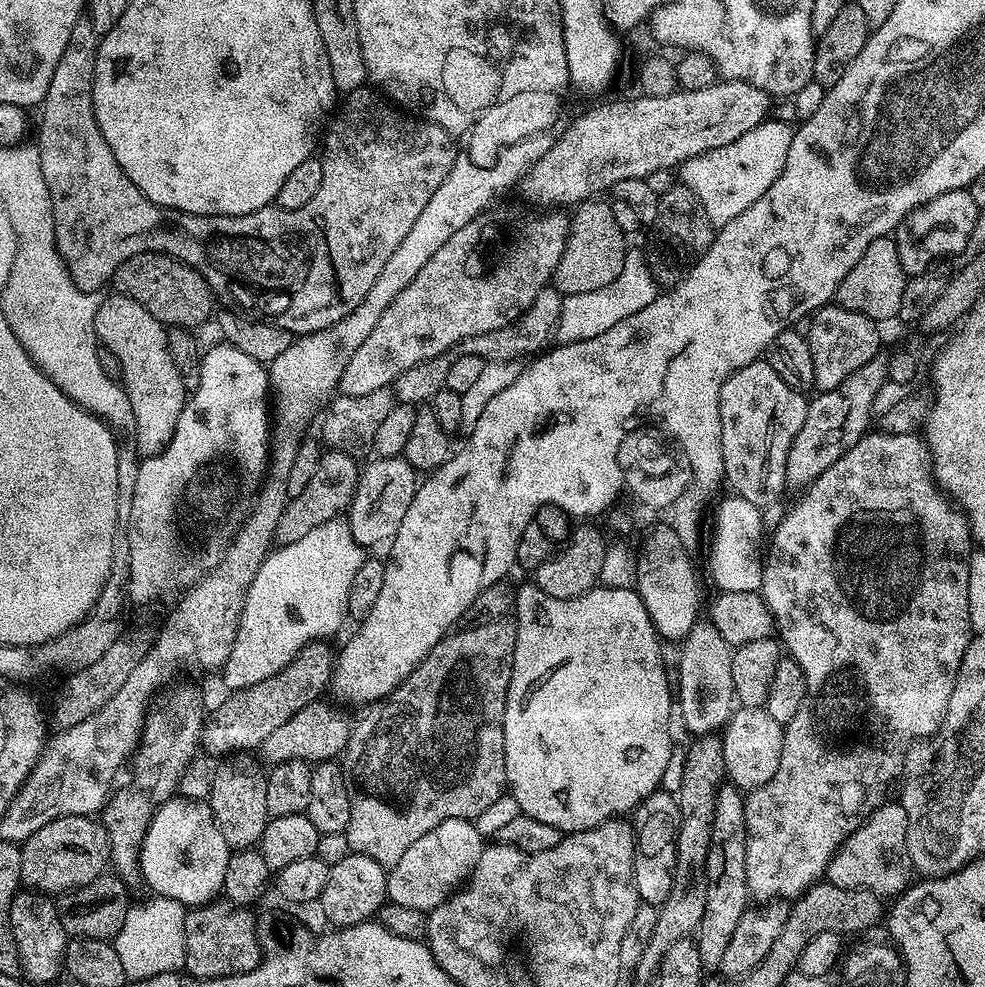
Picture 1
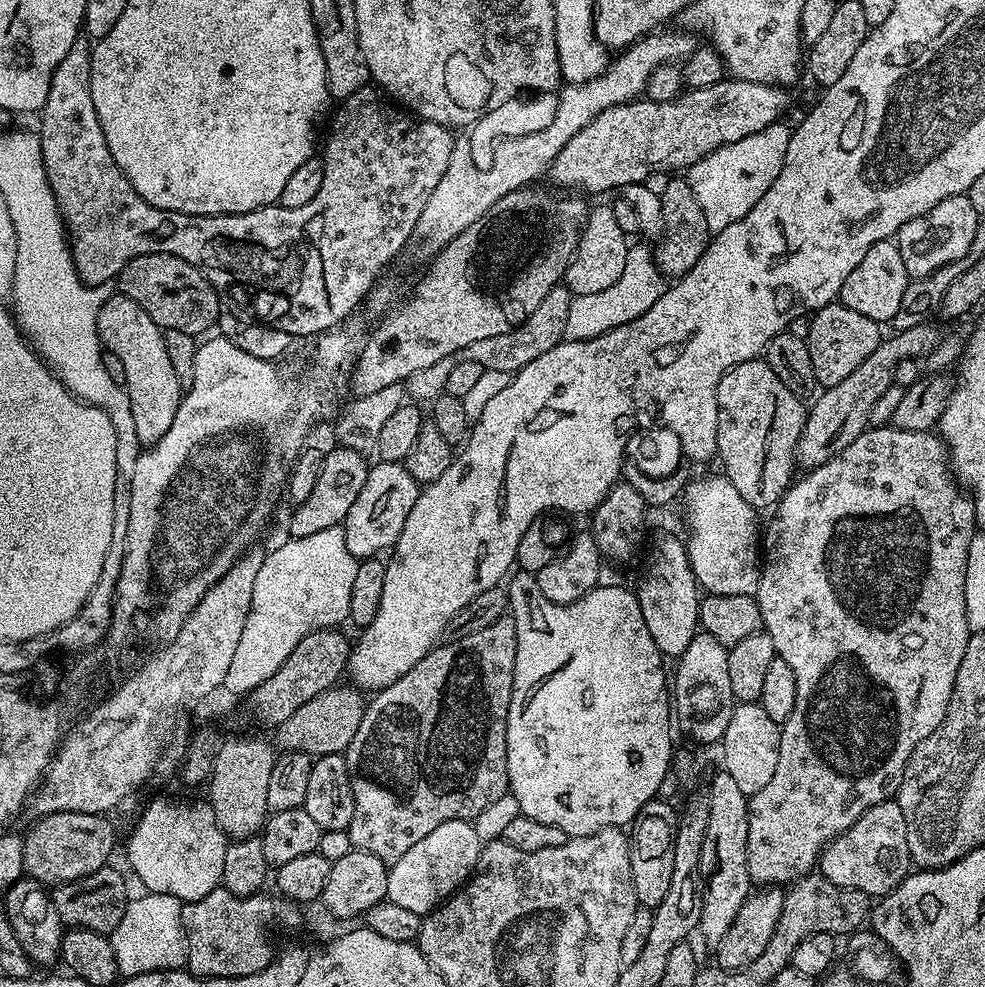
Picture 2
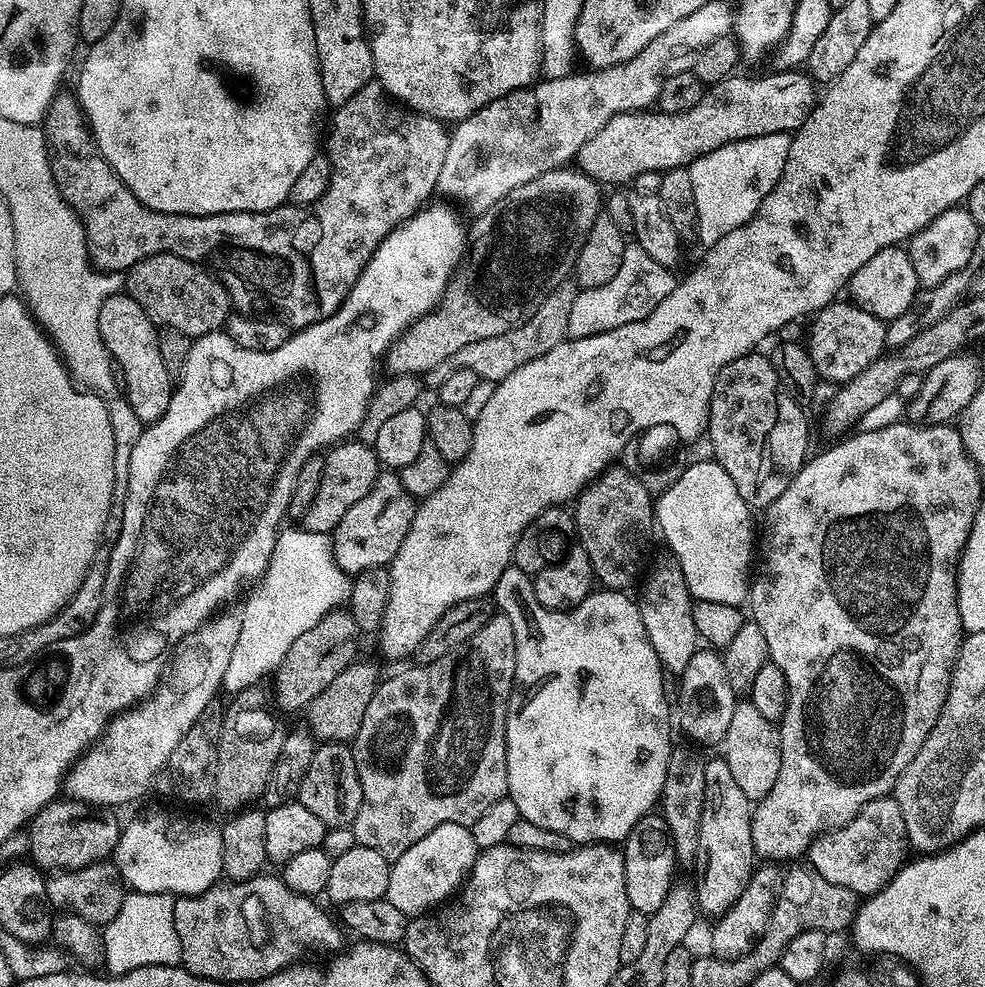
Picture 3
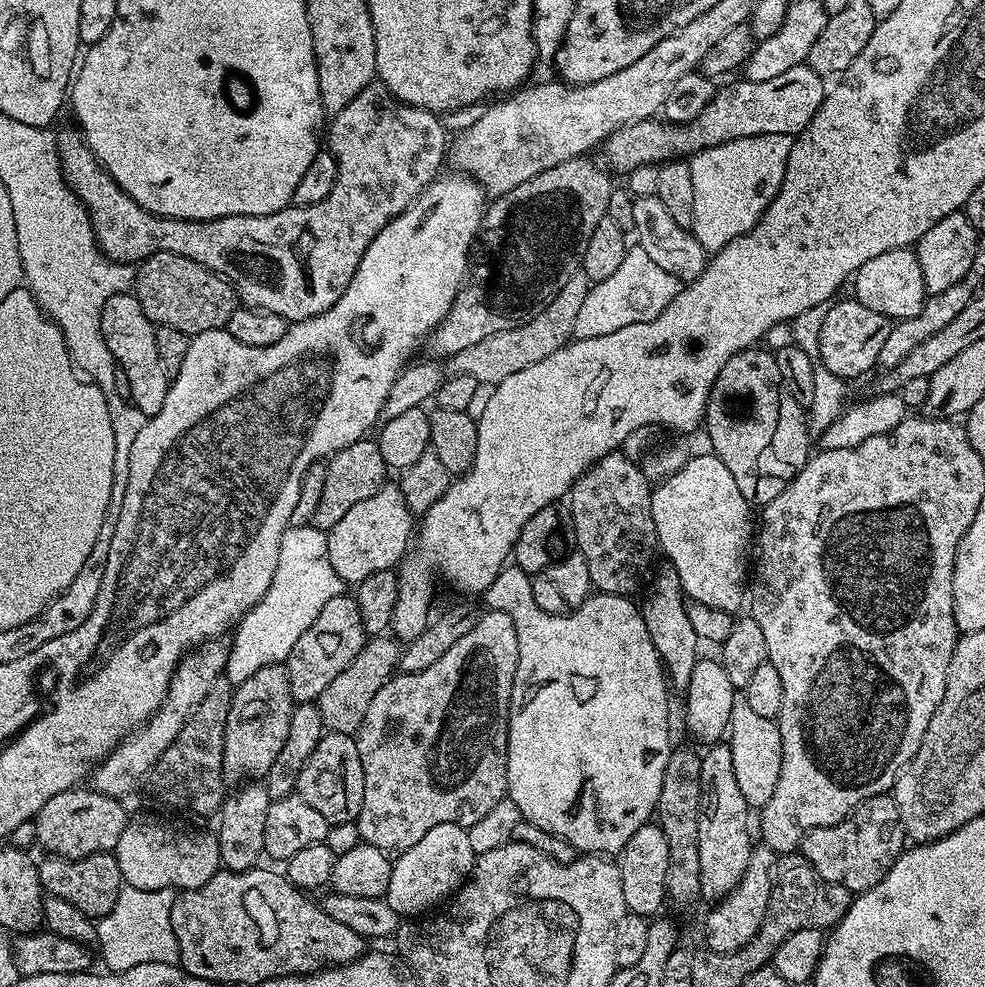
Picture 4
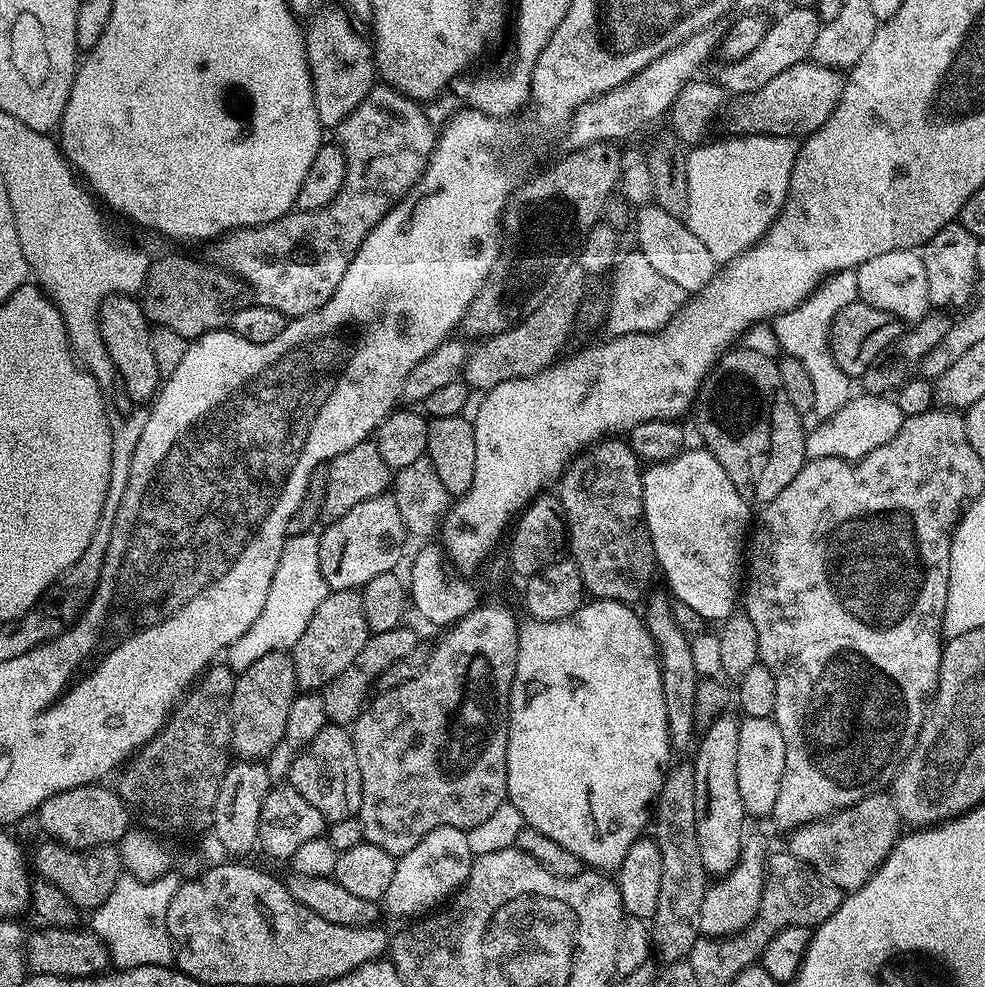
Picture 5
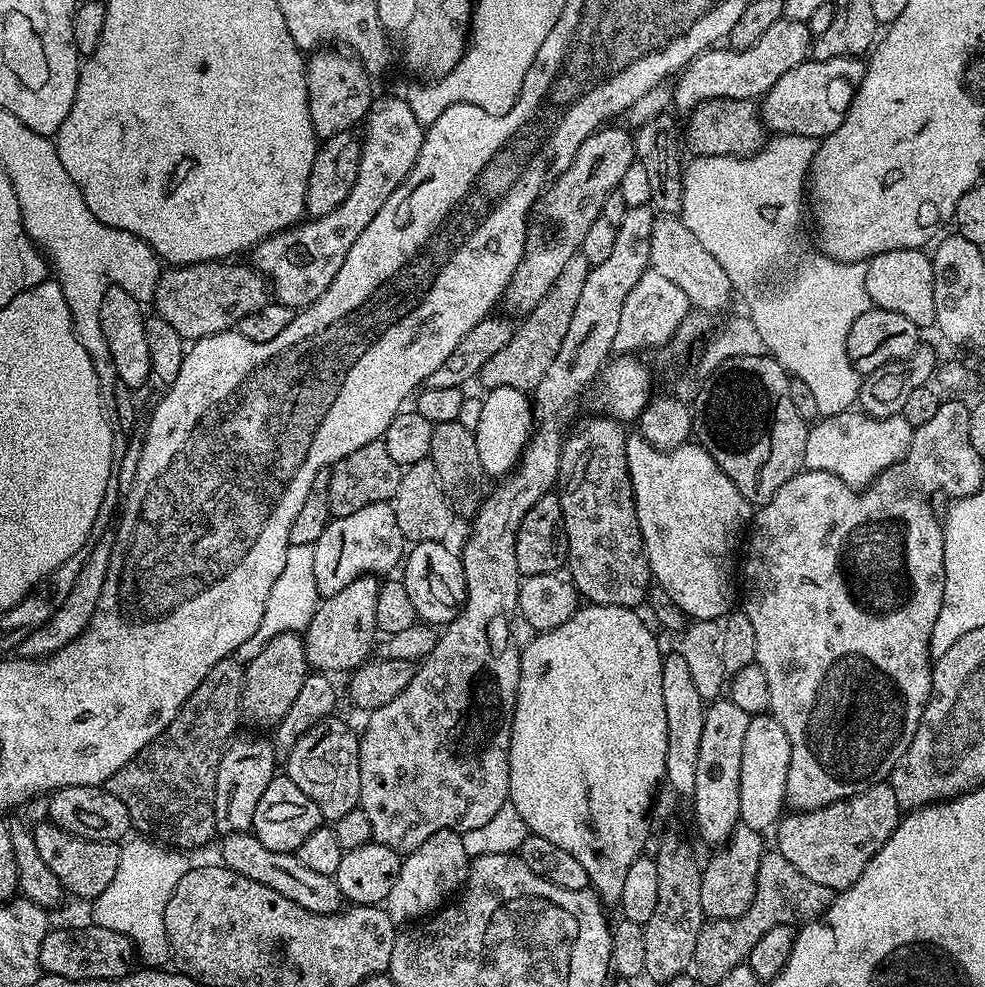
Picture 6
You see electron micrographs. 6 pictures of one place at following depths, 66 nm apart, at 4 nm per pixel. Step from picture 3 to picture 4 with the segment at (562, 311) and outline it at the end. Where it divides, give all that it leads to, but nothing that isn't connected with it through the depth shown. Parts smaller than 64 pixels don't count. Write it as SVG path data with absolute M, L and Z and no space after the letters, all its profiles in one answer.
M569 275L555 296L526 323L519 324L517 328L502 330L502 334L490 334L490 338L482 338L482 342L466 346L466 350L458 350L458 354L447 357L447 371L452 374L470 374L470 378L474 378L477 384L495 386L510 378L510 374L518 374L518 370L526 370L526 366L534 366L534 362L550 358L554 350L573 339L574 317L589 287L589 281L583 275Z

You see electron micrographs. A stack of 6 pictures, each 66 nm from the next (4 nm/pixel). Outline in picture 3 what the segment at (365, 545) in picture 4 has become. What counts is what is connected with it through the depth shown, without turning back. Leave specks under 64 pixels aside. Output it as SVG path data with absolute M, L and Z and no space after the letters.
M392 470L381 471L370 494L354 502L354 506L342 514L342 522L338 522L335 532L331 533L332 553L341 570L355 574L391 565L414 522L417 507L417 501L402 486L399 475Z

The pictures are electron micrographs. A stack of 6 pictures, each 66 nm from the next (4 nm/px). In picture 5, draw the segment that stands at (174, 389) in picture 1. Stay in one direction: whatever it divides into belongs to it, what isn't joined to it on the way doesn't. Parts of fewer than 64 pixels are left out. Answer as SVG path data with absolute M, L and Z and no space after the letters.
M113 294L107 296L102 302L100 308L100 333L102 342L106 342L106 350L110 350L110 358L116 367L116 375L126 382L127 393L136 406L147 405L160 390L162 377L158 366L154 363L154 350L150 350L150 334L152 328L147 316L144 315L144 309L141 301L132 294Z

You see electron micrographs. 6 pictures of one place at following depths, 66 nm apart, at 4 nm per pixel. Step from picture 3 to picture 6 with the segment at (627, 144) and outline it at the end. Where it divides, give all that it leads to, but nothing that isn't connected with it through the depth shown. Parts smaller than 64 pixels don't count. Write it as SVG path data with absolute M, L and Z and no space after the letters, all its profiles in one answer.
M855 56L813 60L786 70L769 92L759 101L760 118L769 133L781 136L810 136L823 138L834 134L848 113L850 102L864 77L863 59Z

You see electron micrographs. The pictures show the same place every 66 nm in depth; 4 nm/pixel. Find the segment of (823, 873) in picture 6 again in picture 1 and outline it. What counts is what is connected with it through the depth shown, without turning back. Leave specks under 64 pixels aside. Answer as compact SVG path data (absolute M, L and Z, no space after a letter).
M885 802L874 809L864 824L842 842L828 863L826 880L843 888L865 888L881 898L895 898L905 892L913 883L914 869L908 853L908 819L903 806Z

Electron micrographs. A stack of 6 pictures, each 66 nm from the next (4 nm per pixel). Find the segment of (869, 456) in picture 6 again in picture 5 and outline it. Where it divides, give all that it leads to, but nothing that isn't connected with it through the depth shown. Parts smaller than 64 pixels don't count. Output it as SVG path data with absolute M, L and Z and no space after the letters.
M853 395L852 399L832 416L823 417L816 429L804 437L804 455L808 460L818 458L838 458L858 461L869 456L878 446L890 442L903 426L906 417L897 406L895 399L888 396Z

